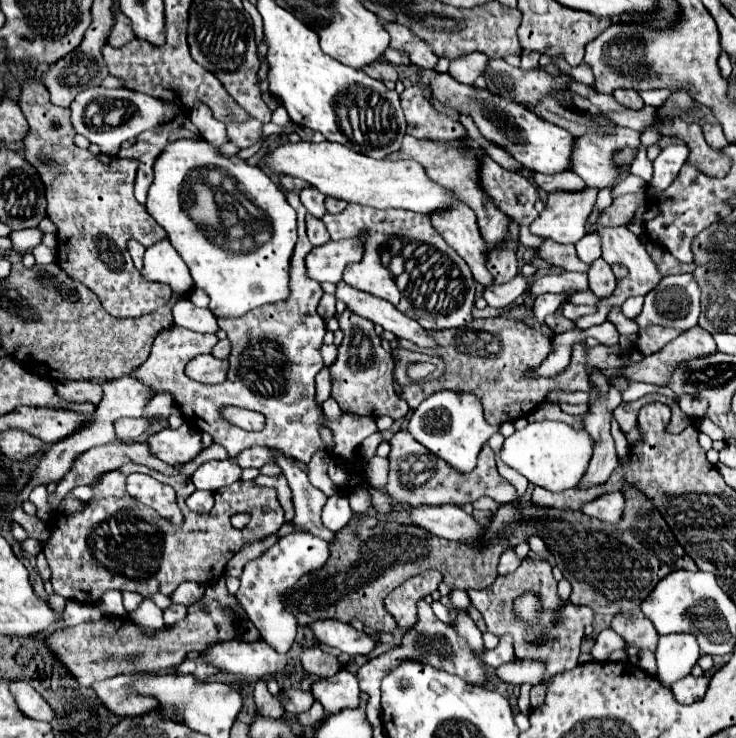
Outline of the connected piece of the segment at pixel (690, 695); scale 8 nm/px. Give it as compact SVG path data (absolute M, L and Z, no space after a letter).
M687 676L687 678L681 678L677 682L673 682L669 686L669 690L673 692L673 698L681 704L691 704L699 698L703 698L703 694L707 692L707 682L709 678L707 676L701 676L701 678L695 678L695 676Z

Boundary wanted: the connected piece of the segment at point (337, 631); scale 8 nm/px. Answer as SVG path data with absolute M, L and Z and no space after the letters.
M315 622L311 630L319 642L335 646L341 652L347 652L351 656L357 656L357 654L367 656L379 646L377 636L357 632L351 624L345 624L345 622Z

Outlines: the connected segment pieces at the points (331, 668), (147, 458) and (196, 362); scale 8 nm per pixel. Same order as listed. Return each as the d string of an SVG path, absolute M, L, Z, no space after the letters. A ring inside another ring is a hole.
M313 646L313 648L307 648L301 656L301 666L305 672L309 674L315 674L319 678L331 678L335 672L341 670L339 662L335 656L331 654L325 654L319 650L319 646Z
M111 442L107 446L97 446L87 450L83 456L79 456L69 470L69 474L59 482L55 490L55 500L59 502L61 496L69 494L75 486L93 486L99 476L119 470L121 466L135 462L143 464L151 470L171 474L171 466L161 462L157 456L151 454L151 450L145 444L121 444L121 442Z
M211 354L197 356L185 366L185 374L201 384L221 384L221 382L225 382L227 362L217 360Z

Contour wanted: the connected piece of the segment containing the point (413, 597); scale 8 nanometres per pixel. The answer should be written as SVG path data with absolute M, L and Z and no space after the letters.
M427 570L425 574L419 574L415 578L409 578L407 582L403 582L403 586L395 588L385 598L385 610L395 618L399 628L409 630L411 626L415 626L415 620L417 620L417 602L433 594L441 582L443 582L443 576L433 570Z

